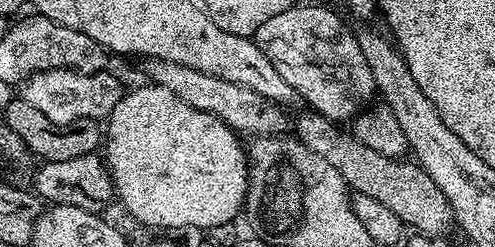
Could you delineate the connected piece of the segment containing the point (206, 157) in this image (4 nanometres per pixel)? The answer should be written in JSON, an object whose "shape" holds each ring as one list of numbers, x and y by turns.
{"shape":[[152,82,146,83,146,85,146,88,141,88,138,92,126,91,122,95,119,106,107,118,107,135,103,140,103,159,113,178,116,199,118,201,121,199,122,206,139,223,146,224,149,228,221,228,224,224,231,223,233,212,240,213,244,209,245,195,249,189,249,165,243,162,247,148,244,143,241,145,242,137,219,118,191,106,183,98,179,98,176,92]]}

